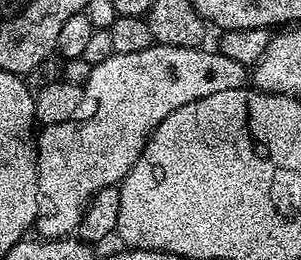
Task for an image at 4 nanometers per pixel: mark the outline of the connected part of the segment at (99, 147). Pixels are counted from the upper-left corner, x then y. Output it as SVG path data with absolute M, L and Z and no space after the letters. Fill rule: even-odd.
M157 43L149 45L144 51L136 51L133 55L115 53L104 63L89 66L86 81L84 80L84 97L95 105L95 109L85 117L79 116L68 123L56 123L45 126L37 134L38 146L38 220L36 233L39 238L53 239L68 237L77 230L80 219L84 219L84 211L88 211L88 203L96 195L96 191L104 191L104 187L118 185L132 171L136 159L149 143L154 129L172 115L180 107L192 103L196 99L204 99L208 95L217 95L219 91L236 91L248 85L247 66L236 63L236 59L228 59L228 55L206 51L201 47L168 47Z

